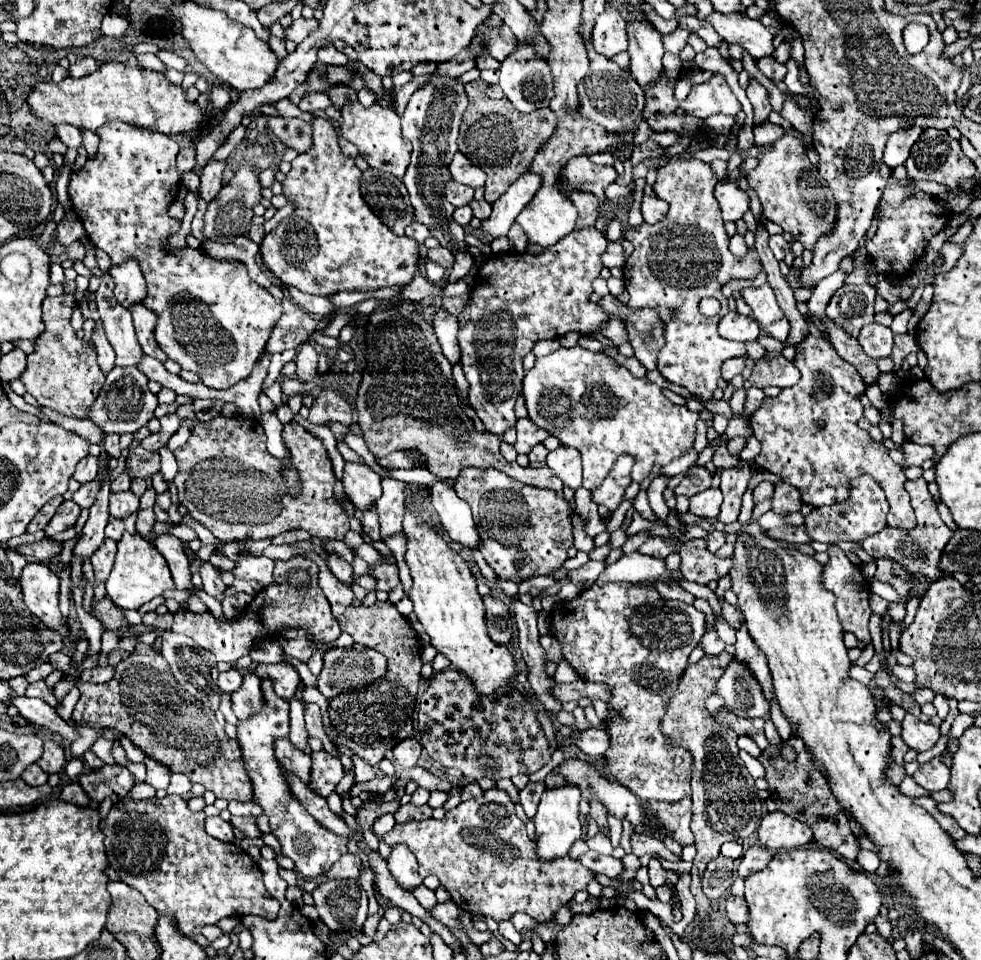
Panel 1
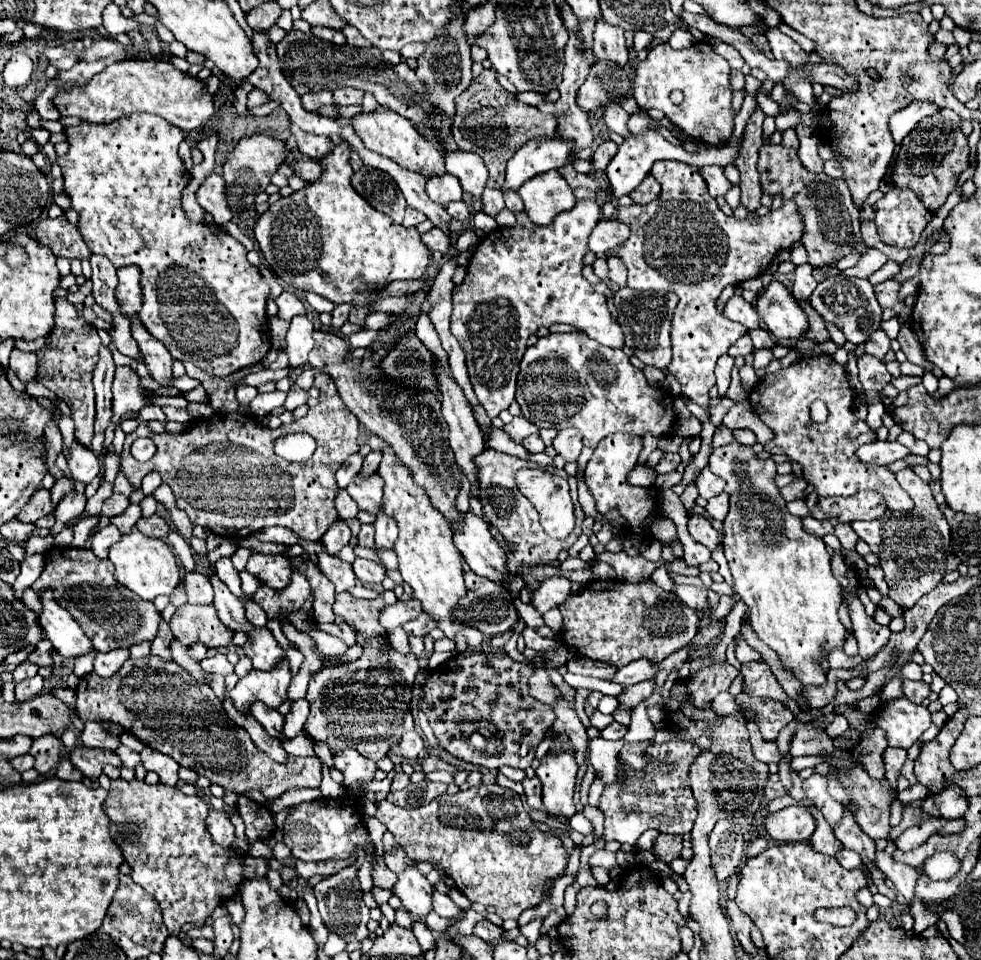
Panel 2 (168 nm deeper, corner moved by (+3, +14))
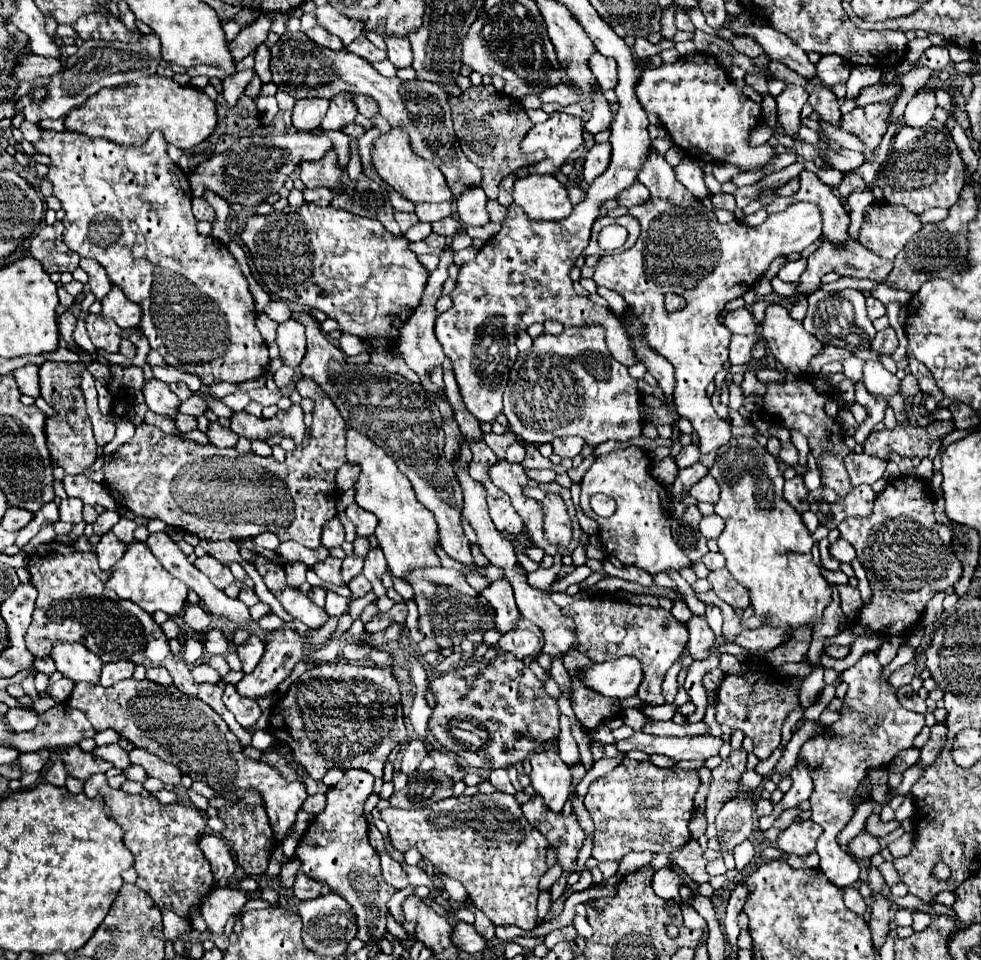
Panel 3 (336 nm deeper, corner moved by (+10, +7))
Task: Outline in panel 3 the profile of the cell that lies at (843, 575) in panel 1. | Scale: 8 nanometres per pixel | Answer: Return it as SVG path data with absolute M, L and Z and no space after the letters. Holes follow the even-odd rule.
M876 653L862 655L856 665L842 673L842 679L848 683L848 693L844 695L844 707L838 711L840 719L808 739L798 753L798 761L806 763L814 781L810 819L824 827L816 849L820 855L820 871L830 883L850 887L858 881L860 867L854 857L838 847L836 835L854 815L852 799L858 785L868 777L868 769L888 767L902 749L908 749L924 727L924 715L912 713L898 703L896 689L888 681L882 681L882 665L878 663Z

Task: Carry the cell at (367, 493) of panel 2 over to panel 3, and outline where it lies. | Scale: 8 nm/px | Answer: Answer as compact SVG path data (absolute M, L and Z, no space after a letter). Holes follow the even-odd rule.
M352 503L346 509L346 515L350 517L350 521L356 525L356 533L360 537L370 537L378 525L378 517L374 517L372 513L366 513L364 509L360 509L356 503Z

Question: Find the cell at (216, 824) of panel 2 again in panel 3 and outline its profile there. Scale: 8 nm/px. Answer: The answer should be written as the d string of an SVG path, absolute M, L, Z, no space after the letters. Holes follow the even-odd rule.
M202 835L198 845L200 845L204 857L212 865L212 873L214 873L216 887L226 887L228 881L236 873L236 863L232 859L230 845L224 839L220 839L218 835Z

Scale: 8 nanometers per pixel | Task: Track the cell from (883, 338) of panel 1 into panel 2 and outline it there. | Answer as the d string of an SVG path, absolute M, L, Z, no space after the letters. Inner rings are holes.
M877 328L877 330L873 330L871 334L869 334L869 338L865 340L865 352L867 354L873 354L873 356L877 356L879 360L883 360L883 356L887 354L887 350L889 350L889 344L891 344L891 340L889 340L889 336L881 330L881 328Z

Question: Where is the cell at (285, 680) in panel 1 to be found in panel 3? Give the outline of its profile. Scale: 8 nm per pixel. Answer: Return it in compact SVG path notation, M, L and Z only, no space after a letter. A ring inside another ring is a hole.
M250 635L236 651L238 651L240 661L242 661L242 671L252 673L254 667L258 665L258 661L260 661L262 653L264 653L264 641L256 635Z

